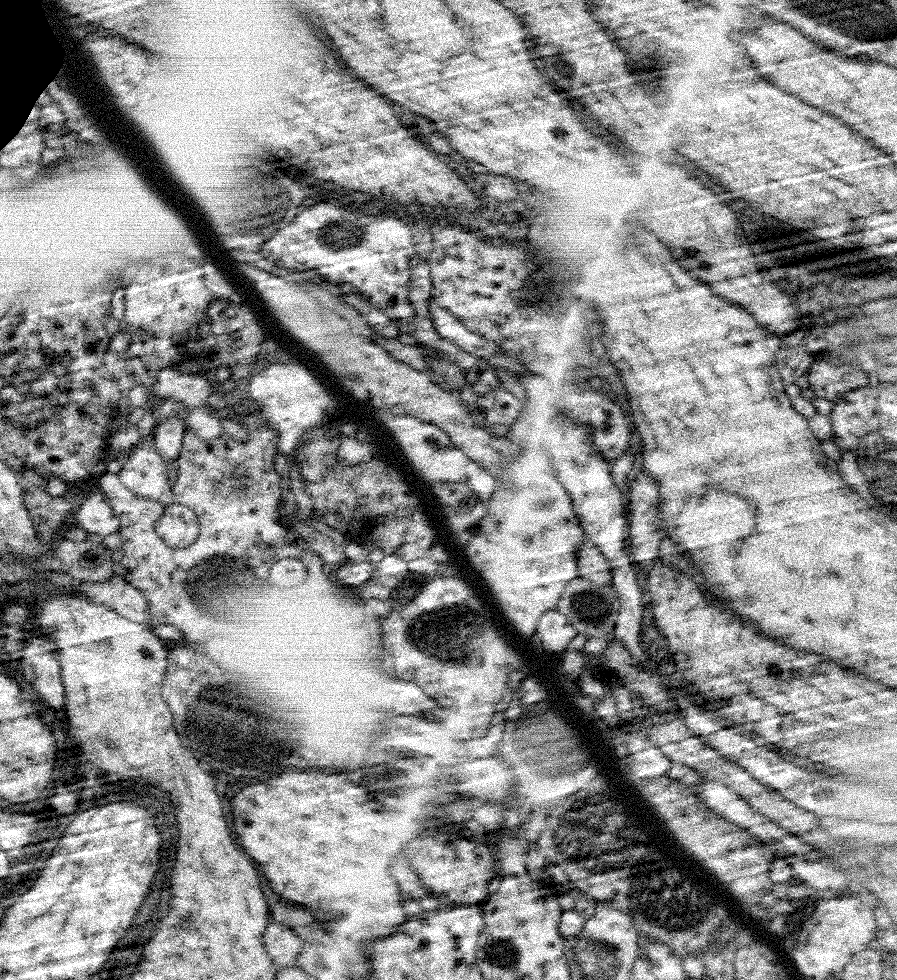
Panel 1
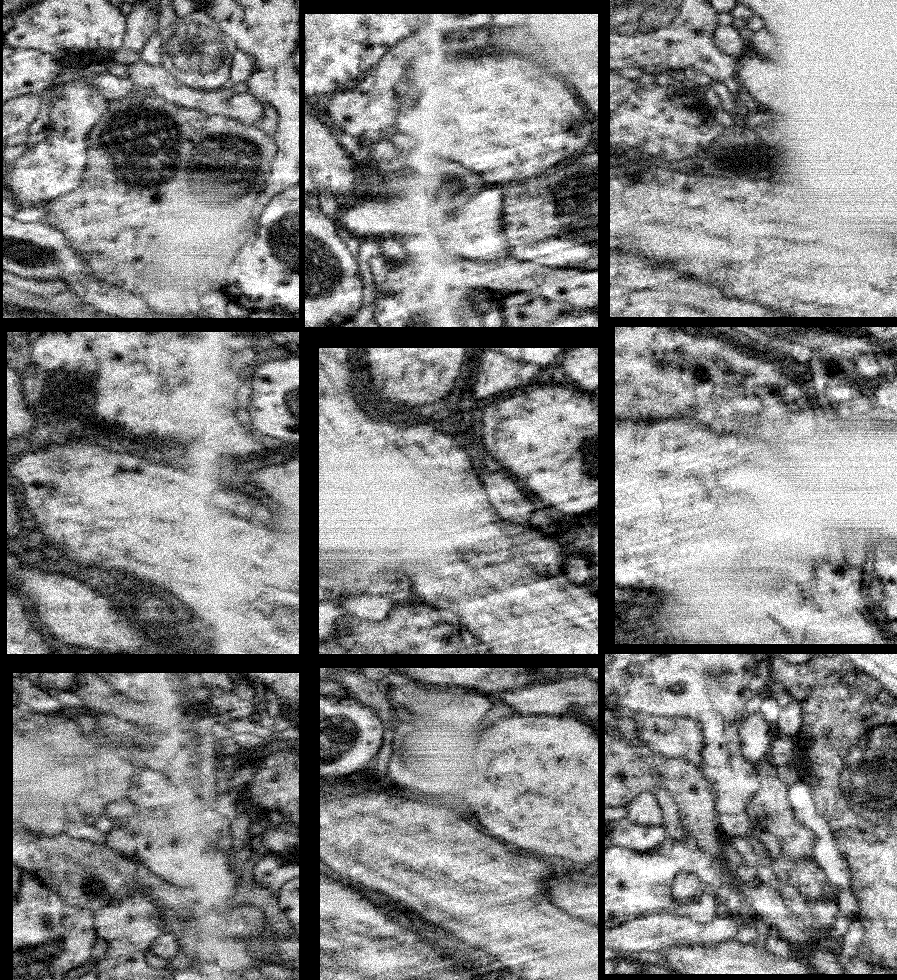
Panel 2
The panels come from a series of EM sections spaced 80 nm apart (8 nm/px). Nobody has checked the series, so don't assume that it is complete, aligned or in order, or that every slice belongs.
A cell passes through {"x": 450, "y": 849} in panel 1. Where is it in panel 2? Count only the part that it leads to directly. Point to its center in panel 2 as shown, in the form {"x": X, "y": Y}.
{"x": 367, "y": 112}

